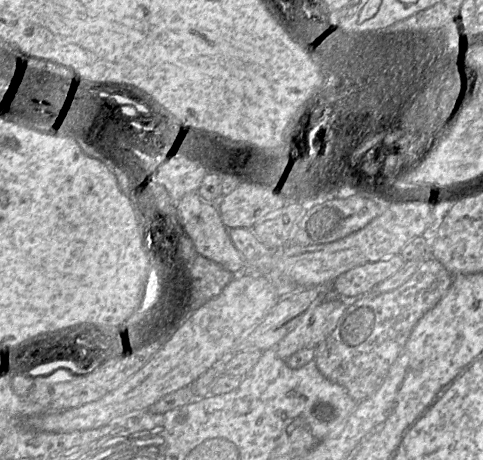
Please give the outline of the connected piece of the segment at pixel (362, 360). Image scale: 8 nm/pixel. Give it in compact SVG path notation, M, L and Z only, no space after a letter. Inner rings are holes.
M427 258L404 284L392 291L348 297L358 299L347 307L331 335L316 347L314 361L319 371L328 380L345 387L356 401L372 396L383 384L416 324L446 294L452 283L452 276L439 261Z

